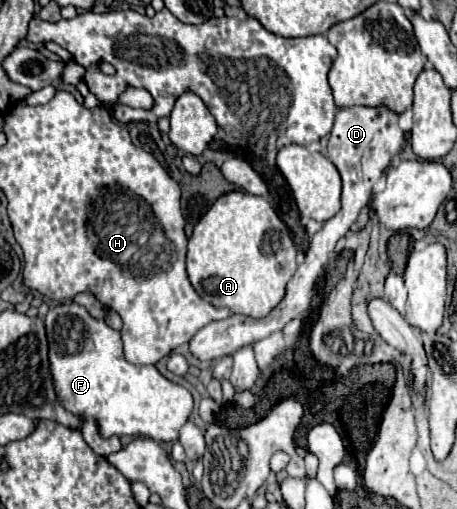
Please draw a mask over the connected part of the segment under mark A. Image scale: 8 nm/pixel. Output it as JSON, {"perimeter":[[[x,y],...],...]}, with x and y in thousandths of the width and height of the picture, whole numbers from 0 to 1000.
{"perimeter":[[[503,375],[473,391],[429,438],[411,470],[407,525],[420,564],[446,591],[565,627],[617,591],[626,556],[652,521],[635,454],[595,403],[578,387]]]}

